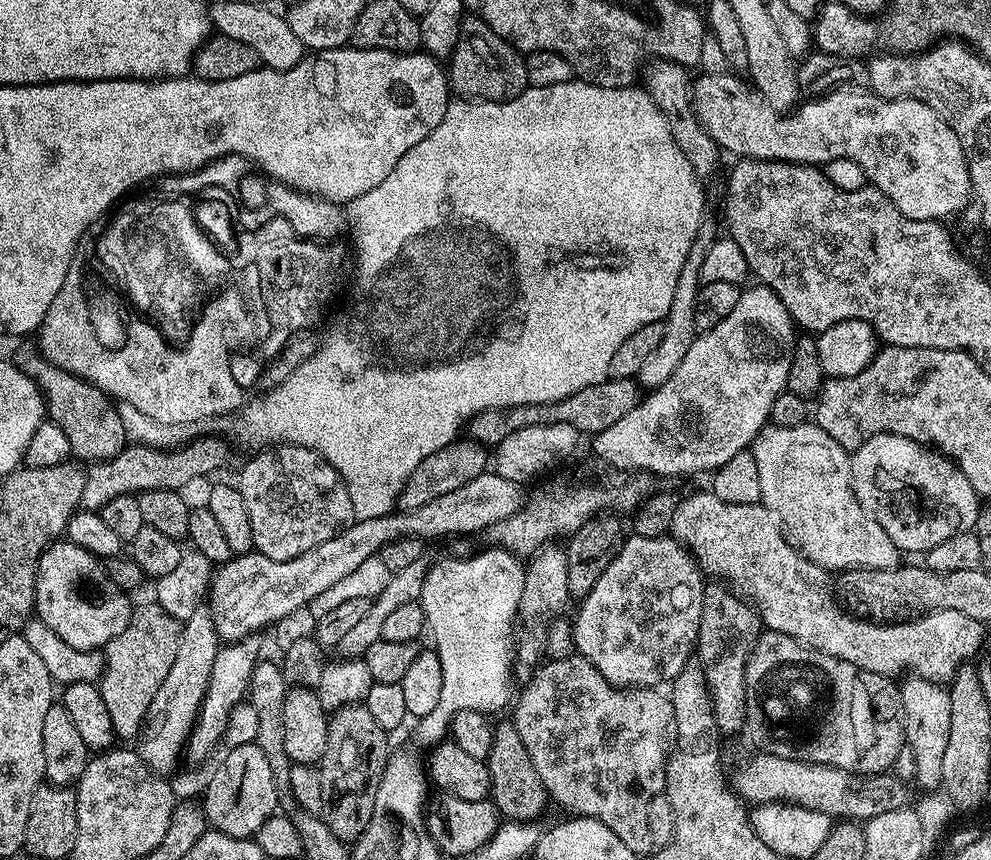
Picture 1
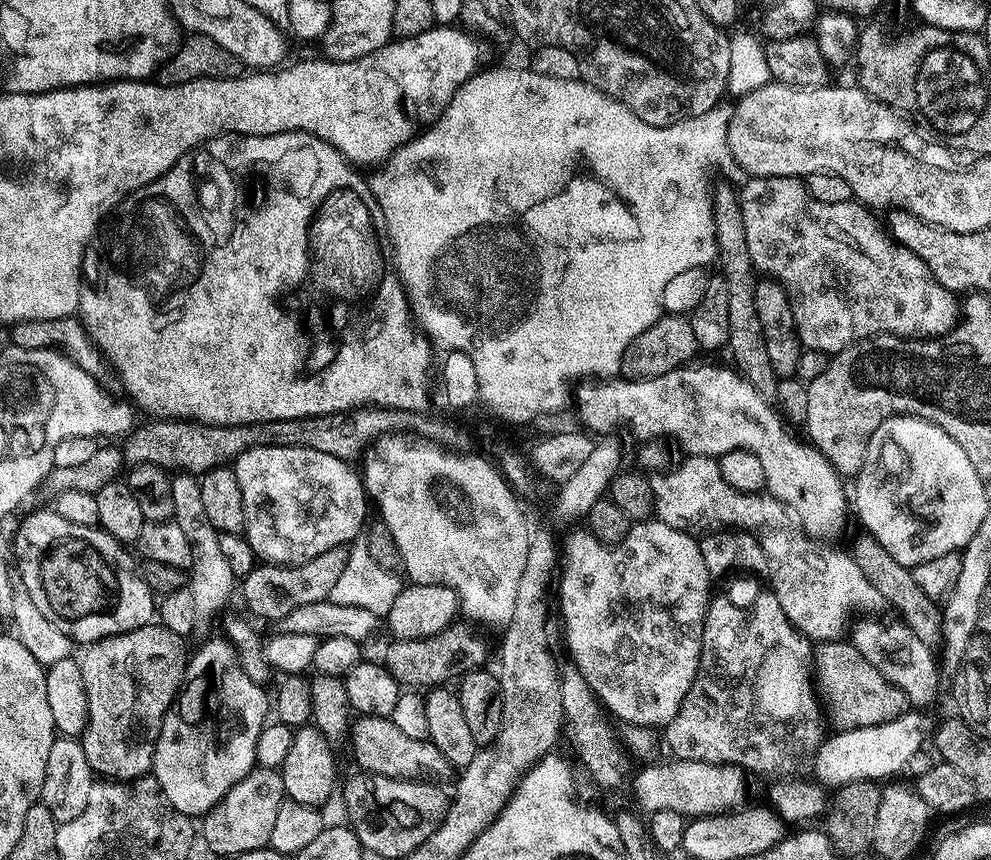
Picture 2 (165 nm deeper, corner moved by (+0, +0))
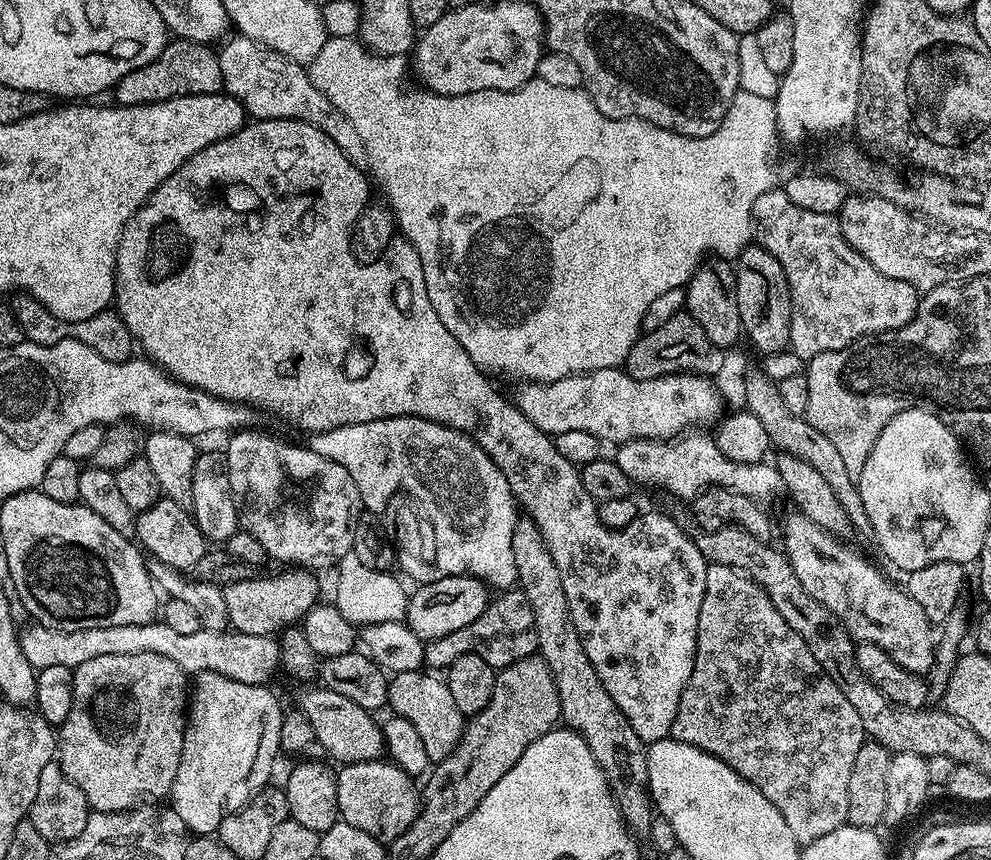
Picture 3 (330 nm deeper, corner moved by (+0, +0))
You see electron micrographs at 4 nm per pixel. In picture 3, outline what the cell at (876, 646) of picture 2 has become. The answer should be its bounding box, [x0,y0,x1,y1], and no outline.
[782,511,937,673]

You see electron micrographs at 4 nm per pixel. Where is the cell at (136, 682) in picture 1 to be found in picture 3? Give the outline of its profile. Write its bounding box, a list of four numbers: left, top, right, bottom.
[58,654,190,812]

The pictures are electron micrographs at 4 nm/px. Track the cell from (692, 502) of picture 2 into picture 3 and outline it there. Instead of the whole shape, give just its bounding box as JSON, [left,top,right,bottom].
[614,430,784,502]

